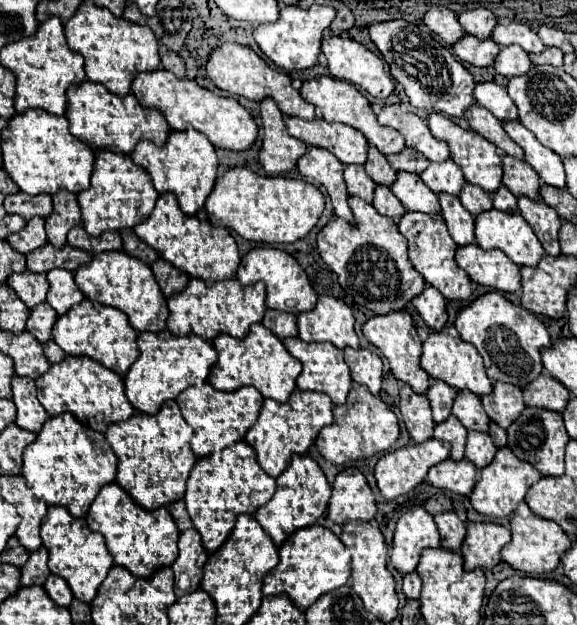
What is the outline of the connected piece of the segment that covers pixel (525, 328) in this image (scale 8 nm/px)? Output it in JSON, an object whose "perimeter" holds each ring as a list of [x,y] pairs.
{"perimeter":[[[486,292],[472,300],[466,308],[458,310],[454,326],[462,340],[474,344],[492,382],[500,380],[518,388],[524,388],[542,372],[540,348],[552,344],[546,326],[532,312],[512,304],[500,292]]]}

